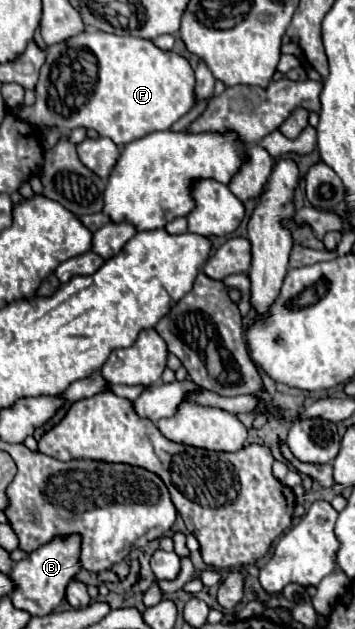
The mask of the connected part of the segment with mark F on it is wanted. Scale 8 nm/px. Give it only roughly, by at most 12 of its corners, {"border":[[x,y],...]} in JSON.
{"border":[[140,37],[50,47],[34,127],[118,147],[196,105],[194,71]]}

